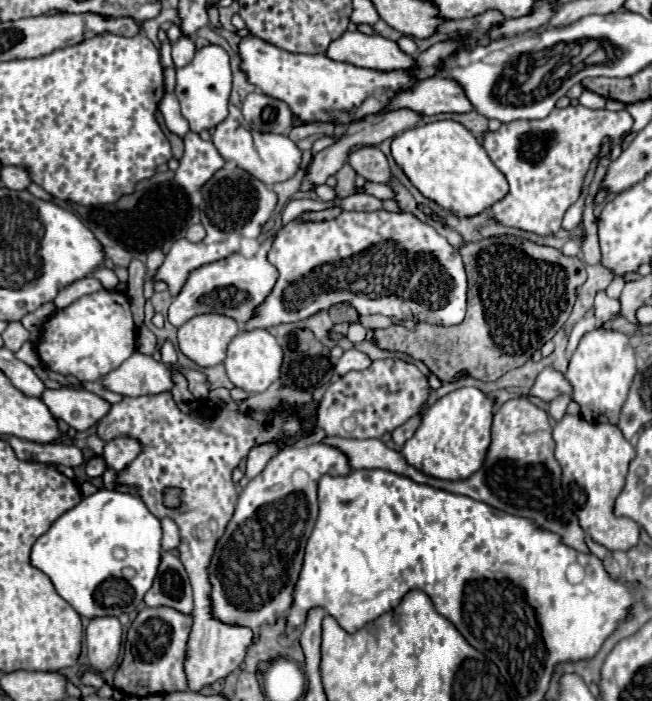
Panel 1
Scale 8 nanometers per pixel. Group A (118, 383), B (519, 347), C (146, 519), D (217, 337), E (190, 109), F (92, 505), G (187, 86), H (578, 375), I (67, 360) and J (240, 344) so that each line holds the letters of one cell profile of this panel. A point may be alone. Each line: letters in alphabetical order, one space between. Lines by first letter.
A
B
C F
D
E G
H
I
J

